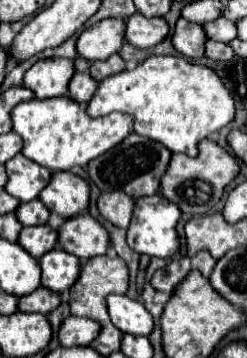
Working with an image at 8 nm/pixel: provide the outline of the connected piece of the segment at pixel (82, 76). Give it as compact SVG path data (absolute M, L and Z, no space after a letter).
M75 73L69 81L69 97L81 105L89 103L95 91L97 91L97 81L87 73Z

